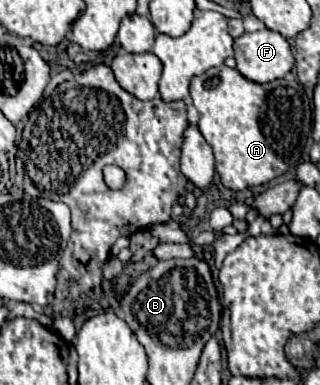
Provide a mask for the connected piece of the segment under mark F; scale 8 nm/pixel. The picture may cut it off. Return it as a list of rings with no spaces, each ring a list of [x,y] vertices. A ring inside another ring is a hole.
[[[261,29],[237,37],[233,51],[239,73],[255,83],[281,79],[295,67],[289,41],[271,29]]]

